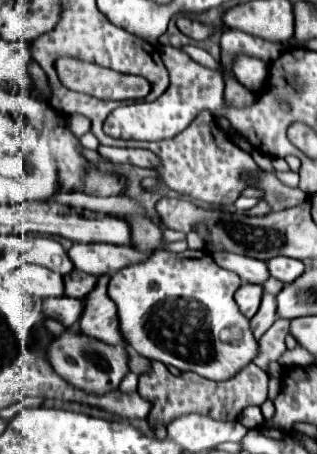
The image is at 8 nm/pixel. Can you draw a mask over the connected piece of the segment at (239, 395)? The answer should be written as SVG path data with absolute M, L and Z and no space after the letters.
M151 362L151 370L139 376L139 396L147 396L151 400L151 412L147 422L151 428L157 424L169 424L175 420L173 412L201 412L211 416L213 420L237 420L239 412L247 406L261 406L267 400L267 372L255 364L245 366L237 376L225 382L213 382L201 378L195 372L183 372L181 376L173 376L165 364Z

